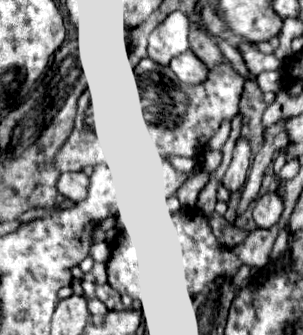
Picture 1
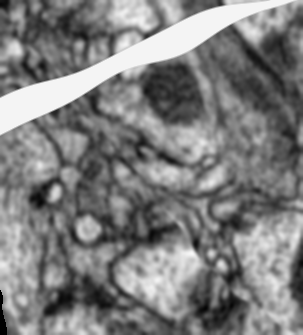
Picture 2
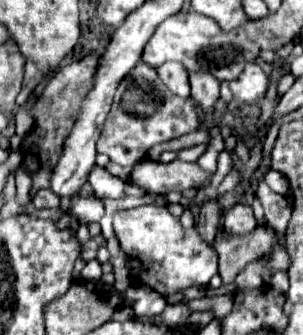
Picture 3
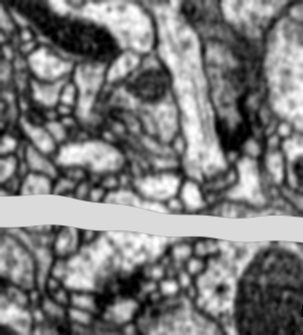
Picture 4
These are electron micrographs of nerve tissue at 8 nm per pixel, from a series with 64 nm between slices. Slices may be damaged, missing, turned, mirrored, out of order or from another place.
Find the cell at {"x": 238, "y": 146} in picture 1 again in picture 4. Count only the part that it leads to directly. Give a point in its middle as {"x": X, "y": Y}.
{"x": 67, "y": 239}

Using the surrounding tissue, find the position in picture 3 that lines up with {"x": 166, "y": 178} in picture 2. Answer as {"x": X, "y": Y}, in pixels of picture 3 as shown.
{"x": 146, "y": 183}

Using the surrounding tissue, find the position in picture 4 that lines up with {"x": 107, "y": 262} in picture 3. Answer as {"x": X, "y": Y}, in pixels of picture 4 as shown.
{"x": 161, "y": 280}

